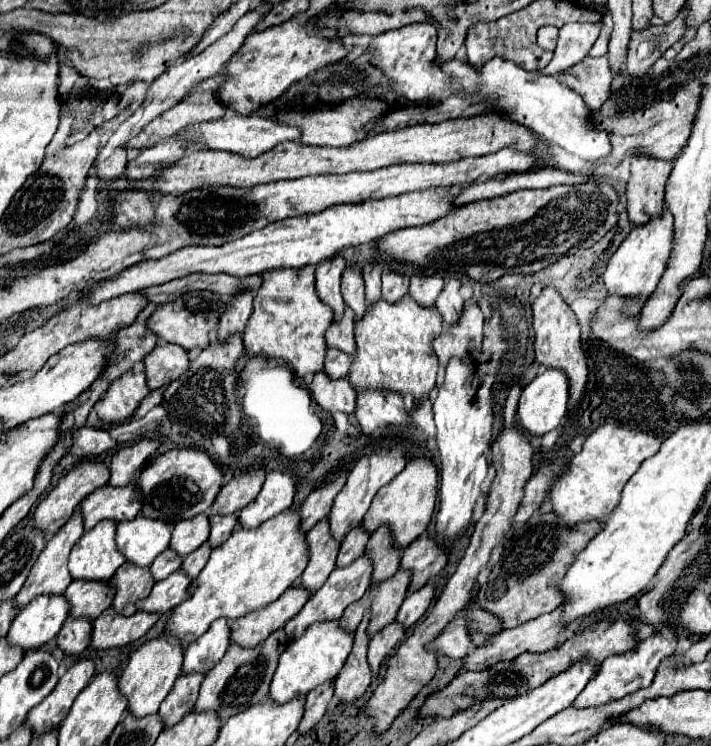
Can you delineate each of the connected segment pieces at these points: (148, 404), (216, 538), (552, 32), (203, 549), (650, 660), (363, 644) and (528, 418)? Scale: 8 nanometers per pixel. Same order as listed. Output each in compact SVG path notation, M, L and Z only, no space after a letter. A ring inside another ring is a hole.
M161 388L161 390L153 390L153 392L149 394L149 398L145 398L145 402L141 402L141 410L137 410L137 414L135 414L131 420L137 420L137 418L145 416L153 406L157 406L157 404L161 402L161 394L163 394L163 388Z
M229 514L229 516L213 516L211 520L211 534L209 534L209 544L213 548L221 546L229 536L231 532L235 530L237 526L237 514Z
M545 26L545 28L541 28L539 34L537 34L539 46L541 46L543 50L553 52L555 46L557 46L557 32L559 32L559 28L555 28L555 26Z
M205 542L203 546L199 546L195 552L191 552L189 556L183 558L183 564L181 564L181 570L189 576L189 578L197 578L199 572L203 570L203 566L207 564L207 558L211 554L211 546Z
M653 634L653 636L645 638L637 650L631 650L629 654L621 654L617 658L607 658L599 666L599 670L595 672L595 676L589 680L589 684L585 686L585 690L577 696L577 702L573 706L575 708L601 706L601 704L619 700L619 698L623 698L627 694L633 694L633 692L637 692L641 688L647 688L653 682L653 678L655 678L659 662L665 656L669 656L669 654L675 654L675 644L671 640L667 640L665 636L661 636L661 634Z
M363 618L361 626L355 632L353 650L345 666L341 668L341 672L335 678L335 696L343 704L349 704L361 698L367 686L371 684L371 670L367 664L367 644L369 644L369 638L365 634L367 624L369 624L369 618Z
M547 368L543 374L539 374L531 384L527 384L519 398L519 424L523 430L543 436L545 432L557 428L563 418L569 414L569 378L559 368Z

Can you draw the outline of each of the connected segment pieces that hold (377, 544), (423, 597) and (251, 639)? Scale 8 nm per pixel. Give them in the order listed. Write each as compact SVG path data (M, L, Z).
M377 530L377 534L371 534L365 556L373 562L371 584L385 582L399 570L401 550L389 550L389 536L385 534L385 530Z
M429 582L421 590L407 594L407 598L403 600L403 604L401 604L399 612L397 612L395 622L405 626L405 628L413 626L425 614L425 610L429 608L433 592L435 592L435 586L433 586L433 582Z
M289 588L281 598L271 602L269 606L253 612L247 618L239 618L231 624L231 644L241 648L253 648L263 642L269 634L283 628L287 620L291 620L303 604L309 600L309 594L301 588Z

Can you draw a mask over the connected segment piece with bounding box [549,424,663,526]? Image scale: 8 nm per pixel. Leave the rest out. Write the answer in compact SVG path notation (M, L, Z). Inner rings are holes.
M603 424L599 426L583 444L583 450L571 458L565 472L553 484L549 498L553 502L553 512L561 514L567 524L577 524L581 520L607 520L617 508L623 486L637 472L643 460L657 454L663 444L663 436L643 430L631 430L623 426Z

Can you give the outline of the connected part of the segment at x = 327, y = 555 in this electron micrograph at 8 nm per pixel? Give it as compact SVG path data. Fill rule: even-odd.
M327 518L307 532L305 542L309 550L309 562L301 574L301 588L313 594L325 584L327 576L333 572L339 542L333 542L333 538L329 538Z

